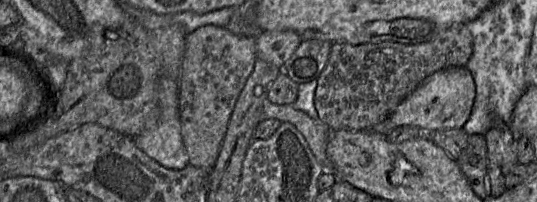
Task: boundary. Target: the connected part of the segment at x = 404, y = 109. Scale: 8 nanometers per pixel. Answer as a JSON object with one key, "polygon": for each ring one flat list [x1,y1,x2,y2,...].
{"polygon":[[466,66,448,67,429,75,384,120,371,129,388,135,394,128,414,125,430,134,438,130,463,128,468,121,475,100,475,82]]}

